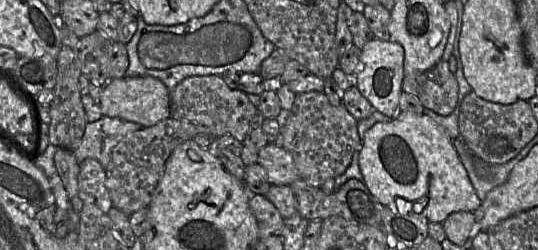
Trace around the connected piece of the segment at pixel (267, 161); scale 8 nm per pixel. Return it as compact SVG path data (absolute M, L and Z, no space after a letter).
M274 143L260 150L257 163L266 170L271 185L290 185L299 179L292 154Z

